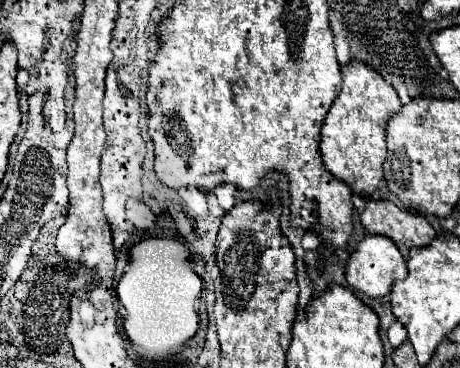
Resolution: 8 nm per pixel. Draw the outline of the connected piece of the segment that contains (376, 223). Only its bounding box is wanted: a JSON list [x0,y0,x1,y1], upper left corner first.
[361,200,437,258]

